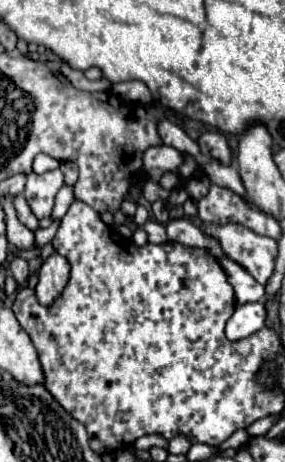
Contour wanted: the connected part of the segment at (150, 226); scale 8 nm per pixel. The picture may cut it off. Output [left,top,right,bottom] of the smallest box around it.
[140,221,166,243]

